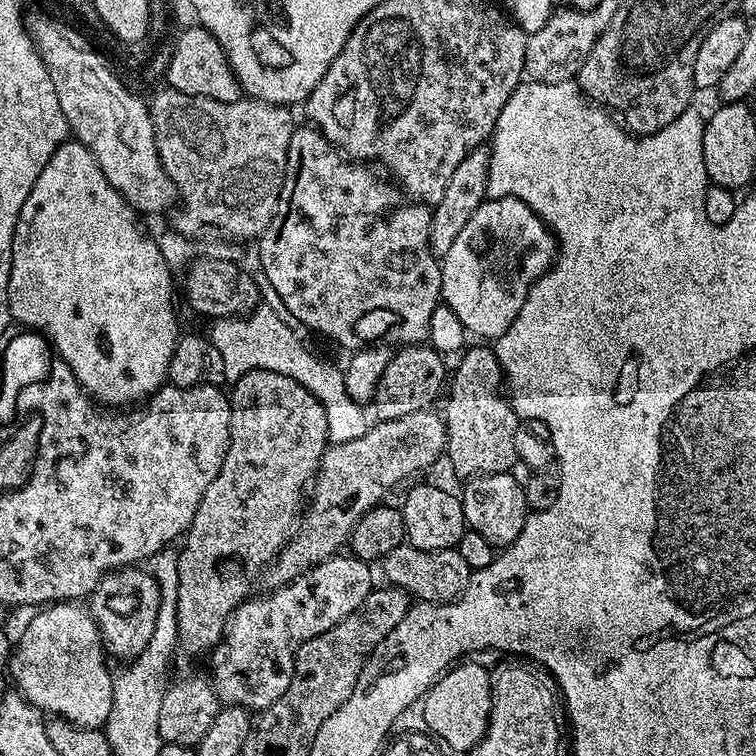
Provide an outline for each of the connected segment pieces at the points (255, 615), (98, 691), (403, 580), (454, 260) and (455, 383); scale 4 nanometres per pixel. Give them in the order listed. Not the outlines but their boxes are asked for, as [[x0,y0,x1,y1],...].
[[210,554,374,710],[10,566,160,728],[382,542,473,604],[440,196,557,341],[442,347,518,478]]

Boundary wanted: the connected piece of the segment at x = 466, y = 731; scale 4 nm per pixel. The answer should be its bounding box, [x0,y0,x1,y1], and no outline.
[420,660,492,752]

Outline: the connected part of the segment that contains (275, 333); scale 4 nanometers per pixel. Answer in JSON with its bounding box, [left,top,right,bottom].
[209,304,370,444]

